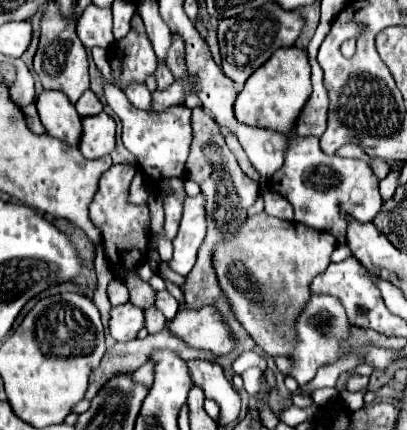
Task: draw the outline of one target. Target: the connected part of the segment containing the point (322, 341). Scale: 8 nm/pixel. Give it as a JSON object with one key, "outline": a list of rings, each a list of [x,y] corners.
{"outline":[[[313,294],[307,308],[301,312],[297,324],[295,324],[295,338],[297,338],[297,354],[293,354],[293,372],[291,376],[299,382],[299,386],[305,386],[311,382],[315,372],[325,366],[337,362],[339,350],[343,348],[343,340],[349,336],[351,324],[345,316],[345,310],[333,296],[317,296]]]}

